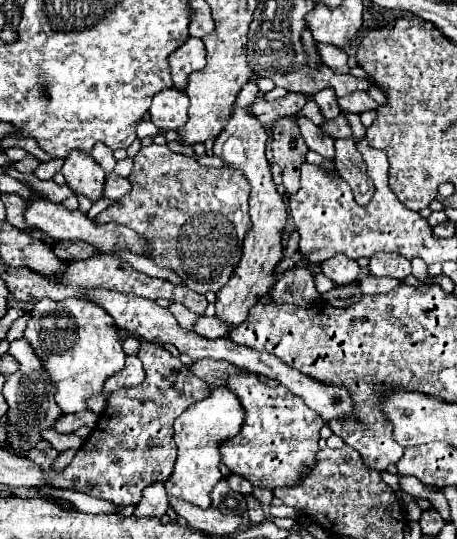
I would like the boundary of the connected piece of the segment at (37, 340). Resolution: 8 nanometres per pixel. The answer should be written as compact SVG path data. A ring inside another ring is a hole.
M43 298L33 306L31 314L33 318L29 320L23 332L23 340L31 344L43 368L47 370L49 380L55 386L55 404L61 408L63 414L87 410L87 400L101 394L105 380L113 376L115 372L121 372L121 368L125 366L125 352L121 348L119 336L115 334L113 318L99 304L91 304L91 300L79 300L79 298L67 298L61 302ZM43 324L71 324L71 326L69 328L41 328Z

